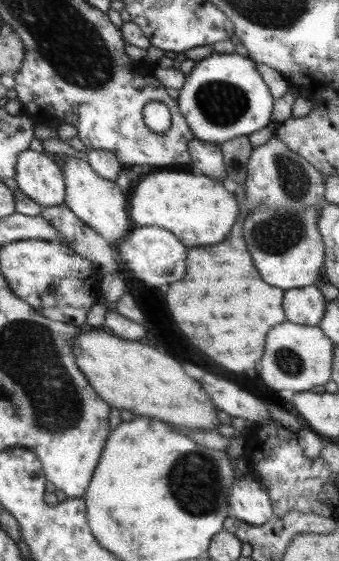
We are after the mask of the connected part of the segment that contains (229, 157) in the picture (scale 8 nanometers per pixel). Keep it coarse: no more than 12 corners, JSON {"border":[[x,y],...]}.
{"border":[[247,136],[218,144],[223,156],[224,189],[238,203],[253,146]]}

